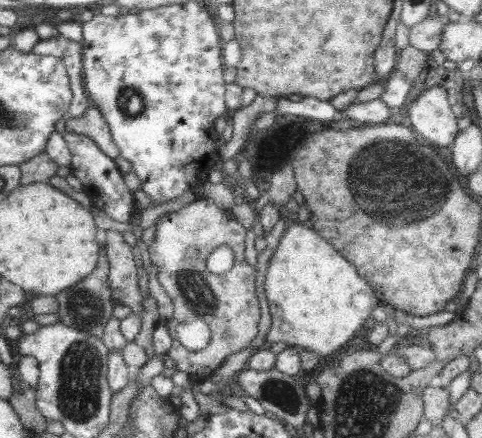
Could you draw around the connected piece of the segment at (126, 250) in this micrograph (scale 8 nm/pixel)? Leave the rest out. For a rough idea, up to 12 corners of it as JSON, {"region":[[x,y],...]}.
{"region":[[108,230],[109,288],[116,305],[142,312],[134,249]]}

